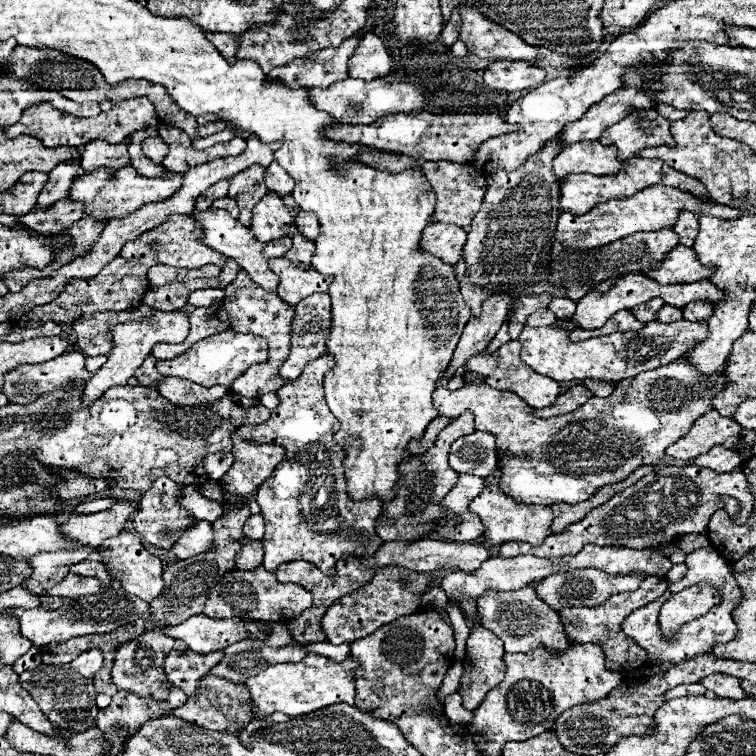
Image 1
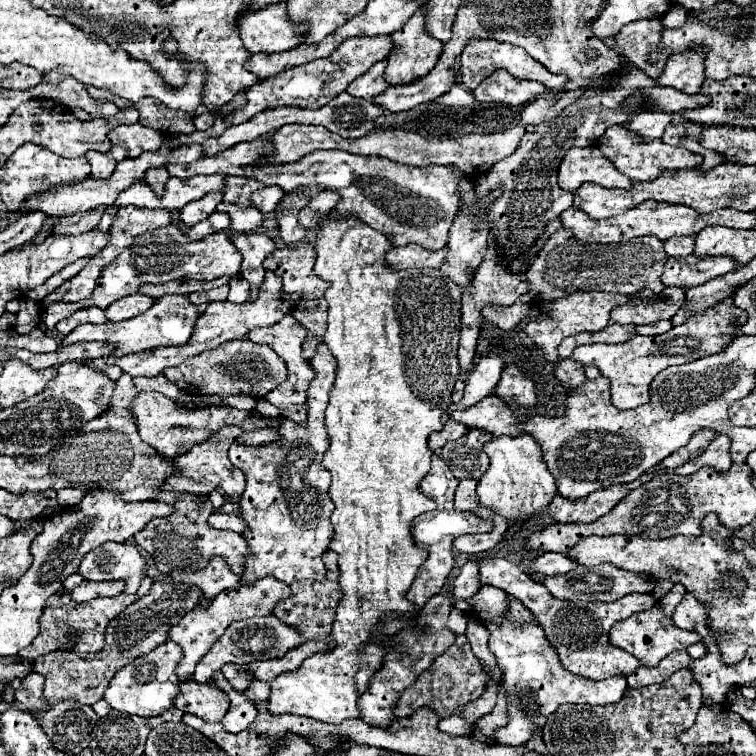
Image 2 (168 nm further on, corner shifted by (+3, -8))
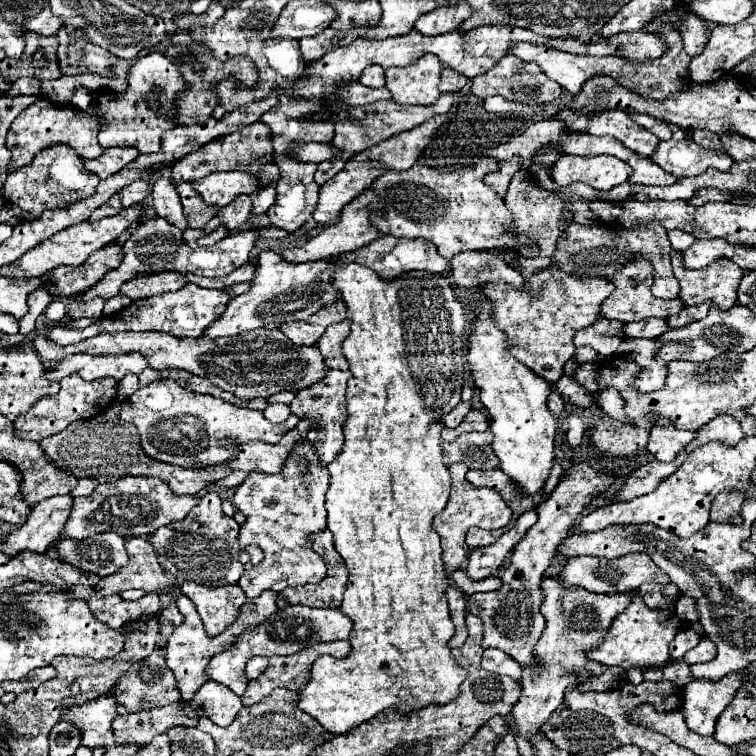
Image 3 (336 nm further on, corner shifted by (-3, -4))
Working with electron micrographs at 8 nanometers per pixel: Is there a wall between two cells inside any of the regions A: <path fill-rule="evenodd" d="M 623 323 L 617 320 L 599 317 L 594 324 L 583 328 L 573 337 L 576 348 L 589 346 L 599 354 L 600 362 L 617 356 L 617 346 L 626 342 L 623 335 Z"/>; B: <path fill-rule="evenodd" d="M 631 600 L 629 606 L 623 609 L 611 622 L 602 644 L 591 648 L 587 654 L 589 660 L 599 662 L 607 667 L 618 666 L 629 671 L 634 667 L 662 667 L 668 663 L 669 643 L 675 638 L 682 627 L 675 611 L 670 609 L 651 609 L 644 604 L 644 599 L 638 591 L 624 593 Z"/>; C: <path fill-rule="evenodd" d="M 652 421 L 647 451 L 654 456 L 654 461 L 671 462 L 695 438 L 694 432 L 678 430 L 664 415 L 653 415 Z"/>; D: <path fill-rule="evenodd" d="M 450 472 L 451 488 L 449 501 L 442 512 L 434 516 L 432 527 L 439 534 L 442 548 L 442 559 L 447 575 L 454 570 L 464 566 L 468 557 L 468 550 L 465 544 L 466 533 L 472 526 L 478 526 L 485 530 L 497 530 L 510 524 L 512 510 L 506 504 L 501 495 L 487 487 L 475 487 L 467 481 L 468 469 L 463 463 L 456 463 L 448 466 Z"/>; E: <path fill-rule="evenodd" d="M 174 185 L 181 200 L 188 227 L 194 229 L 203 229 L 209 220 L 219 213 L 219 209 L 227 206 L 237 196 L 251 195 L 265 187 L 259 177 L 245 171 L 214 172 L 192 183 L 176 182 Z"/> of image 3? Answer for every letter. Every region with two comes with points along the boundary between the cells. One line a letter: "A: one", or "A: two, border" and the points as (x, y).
A: one
B: one
C: one
D: one
E: two, border (193, 183), (195, 190), (209, 204), (216, 205), (219, 208)

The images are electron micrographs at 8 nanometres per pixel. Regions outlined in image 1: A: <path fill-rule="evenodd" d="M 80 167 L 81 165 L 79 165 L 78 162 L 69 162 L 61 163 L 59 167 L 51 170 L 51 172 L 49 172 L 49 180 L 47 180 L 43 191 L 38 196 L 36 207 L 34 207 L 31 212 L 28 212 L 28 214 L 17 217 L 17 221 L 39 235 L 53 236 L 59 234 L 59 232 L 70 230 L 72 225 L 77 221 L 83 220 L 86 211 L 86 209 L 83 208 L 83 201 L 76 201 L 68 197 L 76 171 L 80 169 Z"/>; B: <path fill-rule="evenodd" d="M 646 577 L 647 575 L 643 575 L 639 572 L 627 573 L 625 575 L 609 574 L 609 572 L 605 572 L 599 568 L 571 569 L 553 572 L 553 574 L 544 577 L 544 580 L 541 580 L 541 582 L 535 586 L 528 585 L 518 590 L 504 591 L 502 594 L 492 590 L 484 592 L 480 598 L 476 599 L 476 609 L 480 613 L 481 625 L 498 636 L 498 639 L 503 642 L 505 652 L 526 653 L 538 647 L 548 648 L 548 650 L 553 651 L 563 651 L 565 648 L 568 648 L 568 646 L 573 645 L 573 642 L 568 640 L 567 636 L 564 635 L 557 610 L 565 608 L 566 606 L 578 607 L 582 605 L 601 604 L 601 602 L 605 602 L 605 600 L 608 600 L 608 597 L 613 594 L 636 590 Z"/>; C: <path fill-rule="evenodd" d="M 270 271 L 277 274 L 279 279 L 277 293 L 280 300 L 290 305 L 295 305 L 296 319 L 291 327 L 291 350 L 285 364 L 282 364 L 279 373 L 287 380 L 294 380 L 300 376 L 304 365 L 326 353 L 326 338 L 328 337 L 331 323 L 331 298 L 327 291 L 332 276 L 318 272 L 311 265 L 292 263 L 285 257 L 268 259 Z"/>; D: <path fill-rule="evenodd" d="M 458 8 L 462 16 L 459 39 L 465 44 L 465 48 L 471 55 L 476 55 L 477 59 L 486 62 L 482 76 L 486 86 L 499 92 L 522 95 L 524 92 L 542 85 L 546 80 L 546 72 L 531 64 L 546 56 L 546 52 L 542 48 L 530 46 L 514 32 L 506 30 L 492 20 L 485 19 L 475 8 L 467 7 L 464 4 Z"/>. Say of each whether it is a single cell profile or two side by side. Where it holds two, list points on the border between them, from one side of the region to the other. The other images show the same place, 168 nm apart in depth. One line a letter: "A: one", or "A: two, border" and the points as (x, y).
A: two, border (67, 197), (63, 197), (44, 210), (39, 210), (35, 207)
B: two, border (534, 586), (536, 594), (556, 611)
C: two, border (326, 293), (311, 293), (303, 297), (295, 305)
D: two, border (486, 62), (497, 59), (509, 59), (530, 63)

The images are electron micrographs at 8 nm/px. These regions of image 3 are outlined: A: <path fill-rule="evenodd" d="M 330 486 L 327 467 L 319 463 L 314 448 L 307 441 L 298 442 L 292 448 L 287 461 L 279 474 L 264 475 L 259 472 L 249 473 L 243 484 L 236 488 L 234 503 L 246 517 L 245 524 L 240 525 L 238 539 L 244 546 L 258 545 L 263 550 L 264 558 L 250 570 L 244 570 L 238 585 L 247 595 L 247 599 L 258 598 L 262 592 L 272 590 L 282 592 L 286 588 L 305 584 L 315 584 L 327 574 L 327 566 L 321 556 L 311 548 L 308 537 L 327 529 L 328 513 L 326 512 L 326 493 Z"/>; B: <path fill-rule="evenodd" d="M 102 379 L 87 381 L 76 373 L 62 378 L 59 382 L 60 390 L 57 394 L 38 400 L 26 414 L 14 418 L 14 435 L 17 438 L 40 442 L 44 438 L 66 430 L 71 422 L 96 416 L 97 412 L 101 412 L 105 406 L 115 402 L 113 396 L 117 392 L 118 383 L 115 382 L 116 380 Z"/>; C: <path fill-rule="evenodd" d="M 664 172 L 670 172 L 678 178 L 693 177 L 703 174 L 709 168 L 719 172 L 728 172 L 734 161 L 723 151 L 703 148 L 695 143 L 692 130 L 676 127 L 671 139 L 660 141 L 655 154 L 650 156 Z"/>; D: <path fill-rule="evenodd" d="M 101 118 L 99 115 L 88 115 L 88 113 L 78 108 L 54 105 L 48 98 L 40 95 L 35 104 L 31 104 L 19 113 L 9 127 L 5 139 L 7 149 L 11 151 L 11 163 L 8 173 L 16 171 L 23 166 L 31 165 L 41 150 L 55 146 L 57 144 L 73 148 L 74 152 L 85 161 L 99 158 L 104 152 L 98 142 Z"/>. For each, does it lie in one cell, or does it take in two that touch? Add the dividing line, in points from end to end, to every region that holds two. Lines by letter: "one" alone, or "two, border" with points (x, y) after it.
A: one
B: one
C: one
D: one

